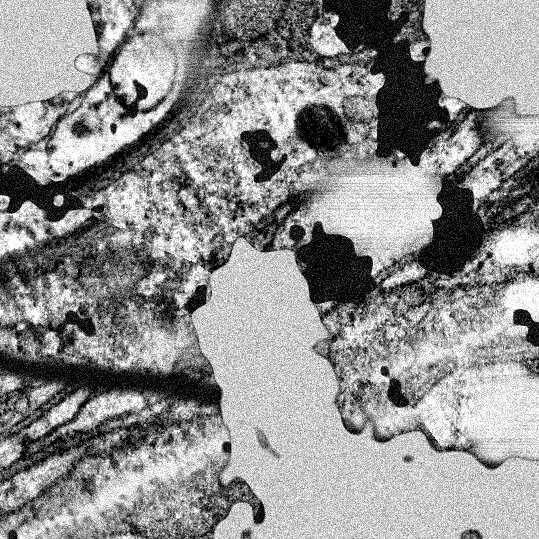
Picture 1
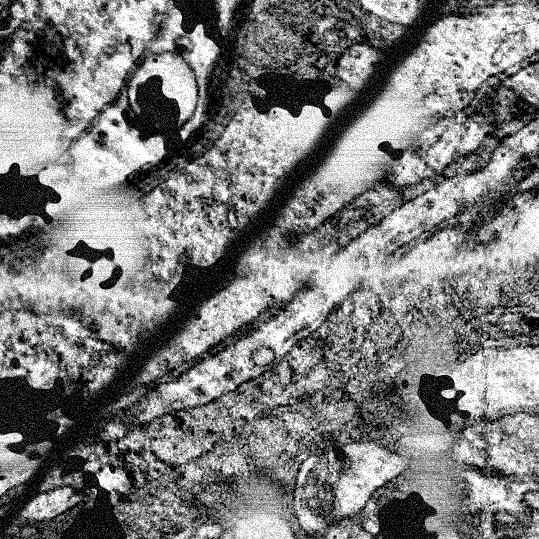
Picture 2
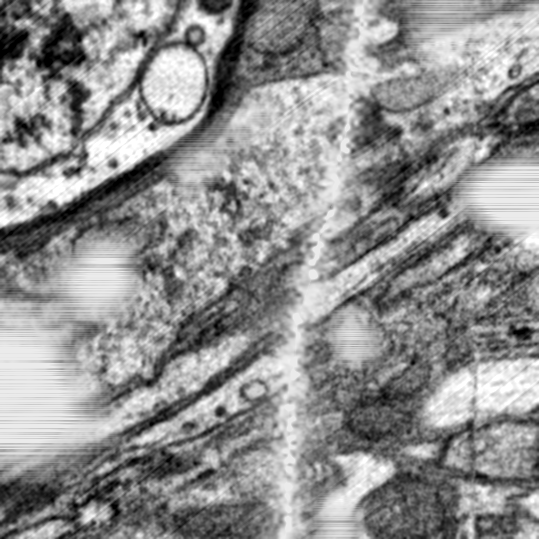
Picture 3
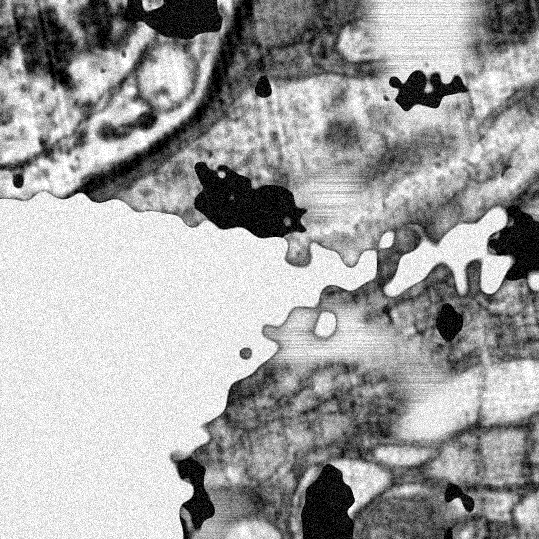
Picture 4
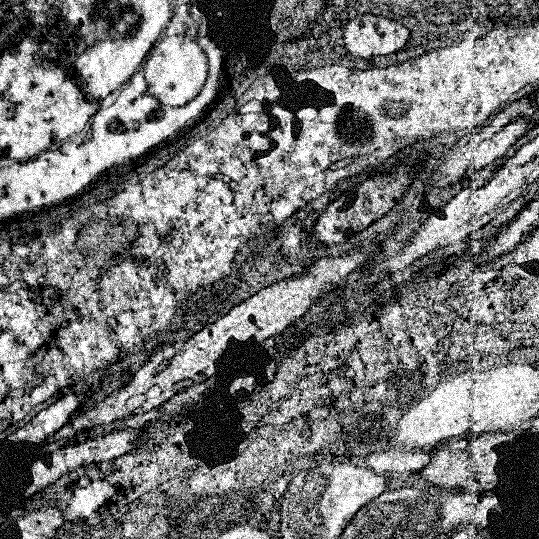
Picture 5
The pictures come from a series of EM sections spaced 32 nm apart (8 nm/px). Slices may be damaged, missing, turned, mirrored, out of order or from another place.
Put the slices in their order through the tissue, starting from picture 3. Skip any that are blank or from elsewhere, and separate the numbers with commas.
3, 2, 1, 5, 4

